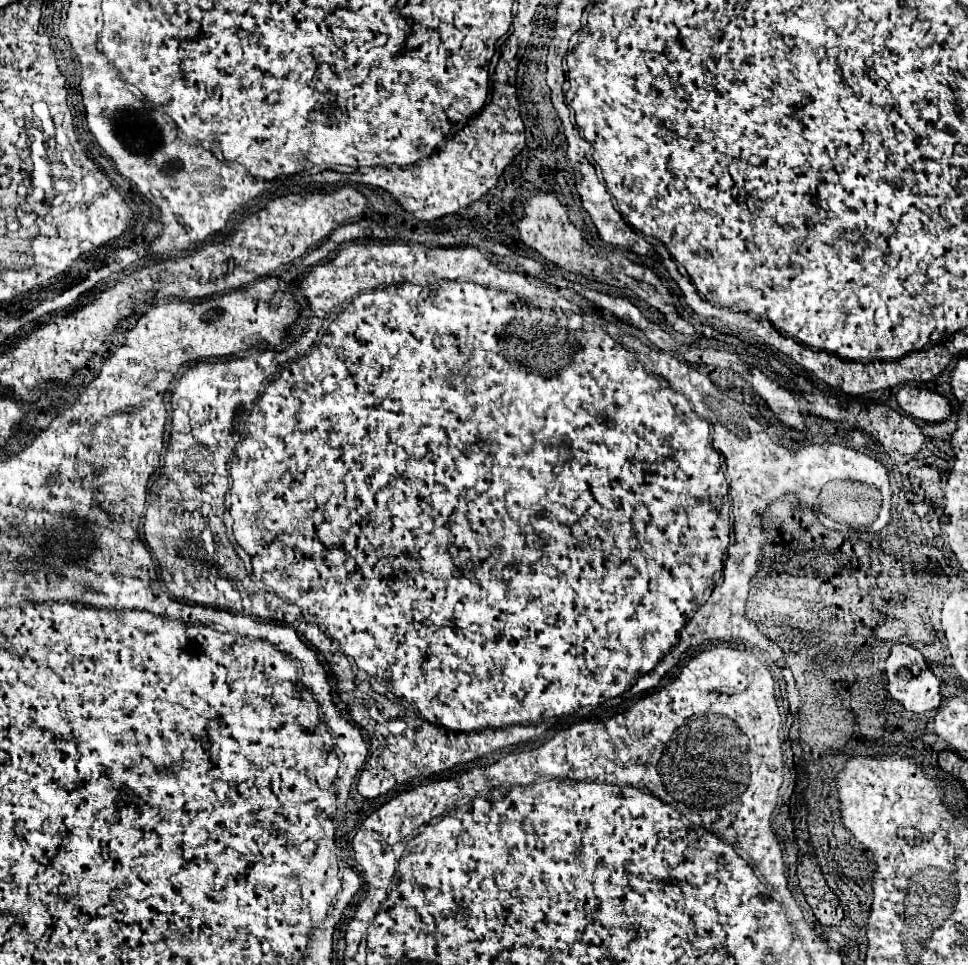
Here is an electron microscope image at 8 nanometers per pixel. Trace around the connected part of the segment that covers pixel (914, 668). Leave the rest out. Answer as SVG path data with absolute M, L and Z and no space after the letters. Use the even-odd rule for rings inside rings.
M905 644L893 646L887 658L887 680L889 694L911 712L935 710L941 702L941 680L929 668L925 656L915 648L907 650ZM901 666L911 670L911 680L901 680Z

